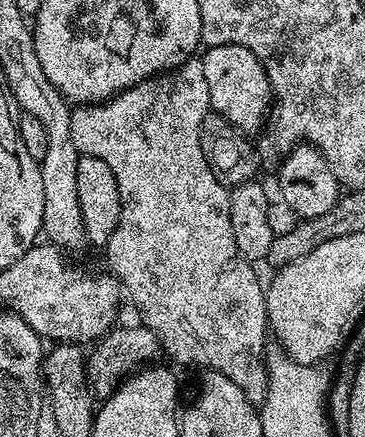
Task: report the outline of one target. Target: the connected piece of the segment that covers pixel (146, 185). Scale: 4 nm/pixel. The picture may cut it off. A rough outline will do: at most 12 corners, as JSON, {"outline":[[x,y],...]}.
{"outline":[[204,63],[72,111],[161,351],[263,403],[265,287],[202,156]]}

